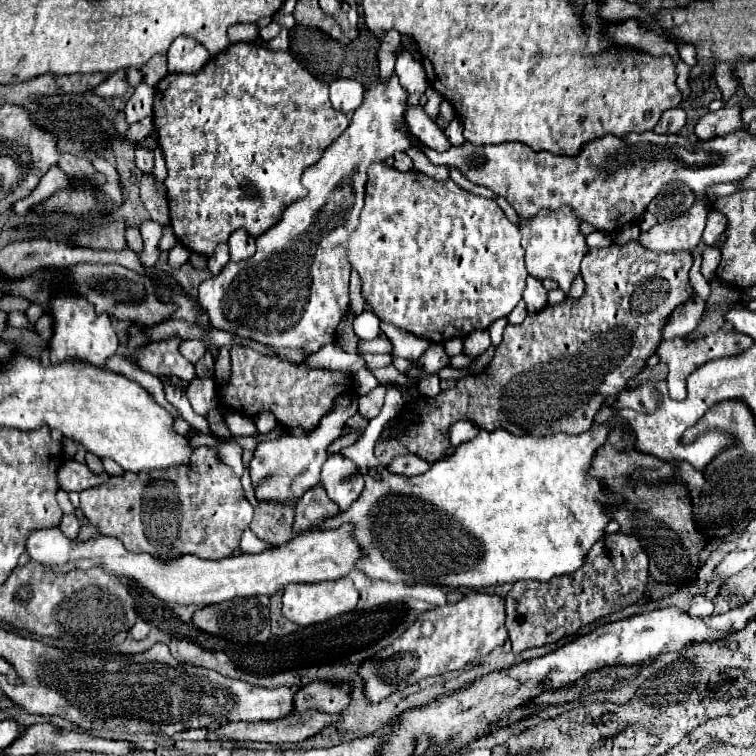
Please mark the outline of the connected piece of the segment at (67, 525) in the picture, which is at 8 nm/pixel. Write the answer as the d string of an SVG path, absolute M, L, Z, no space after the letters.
M67 514L67 516L63 516L63 520L61 520L59 528L61 528L61 532L63 532L65 536L75 538L75 536L79 534L79 522L77 522L75 514Z

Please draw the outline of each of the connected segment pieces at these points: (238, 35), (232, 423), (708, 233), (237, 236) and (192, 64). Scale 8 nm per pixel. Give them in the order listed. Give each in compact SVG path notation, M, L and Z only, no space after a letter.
M235 24L229 28L229 40L235 42L251 42L257 38L257 26L255 24Z
M235 412L233 416L227 416L227 426L229 426L233 436L251 436L251 434L257 434L253 418L243 416L241 412Z
M711 210L707 216L707 226L703 230L703 242L707 246L713 246L723 232L725 232L725 216Z
M245 230L233 232L233 236L229 236L227 244L229 244L229 252L231 252L233 262L245 260L255 252L255 238Z
M179 36L171 44L167 58L169 58L169 72L199 74L211 56L197 40L189 36Z

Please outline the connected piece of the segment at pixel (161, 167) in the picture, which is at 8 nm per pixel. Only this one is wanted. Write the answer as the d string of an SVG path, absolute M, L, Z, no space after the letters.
M159 147L154 150L153 173L155 174L155 177L160 181L164 181L167 176L167 169L165 165L164 156Z

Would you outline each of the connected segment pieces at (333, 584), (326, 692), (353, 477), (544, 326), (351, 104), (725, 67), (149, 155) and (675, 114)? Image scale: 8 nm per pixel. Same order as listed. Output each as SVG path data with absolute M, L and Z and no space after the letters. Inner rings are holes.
M349 578L317 582L317 584L289 584L289 588L283 590L283 614L299 626L327 622L339 614L355 610L357 602L359 602L359 594Z
M315 680L303 686L295 694L291 714L303 714L303 712L339 714L347 706L347 702L349 702L347 686L331 686L323 680Z
M339 452L331 454L323 464L321 484L325 486L327 496L335 500L341 510L349 508L363 490L359 470L355 470L355 464Z
M635 242L589 250L581 262L581 278L585 280L585 294L581 298L567 296L561 304L549 304L539 312L529 314L517 326L507 324L503 342L497 346L491 364L481 374L459 380L455 388L445 390L435 398L419 396L415 402L405 404L403 416L391 420L383 434L401 442L411 454L435 464L451 446L449 428L459 420L469 420L477 428L489 432L503 428L515 436L551 436L559 432L577 436L577 432L589 430L603 400L625 390L627 380L639 374L643 362L655 352L661 342L659 330L665 318L691 298L691 266L693 256L689 252L649 252Z
M335 80L331 82L331 104L335 110L351 116L363 100L365 88L357 80Z
M719 62L719 64L715 65L712 75L718 87L721 88L721 92L723 92L723 100L727 102L733 94L736 94L739 86L738 82L734 79L734 75L730 71L729 64Z
M139 146L139 148L135 150L135 164L137 164L139 170L151 174L151 170L153 170L153 148Z
M671 108L671 110L661 114L661 118L657 122L659 124L657 130L661 134L675 134L685 126L685 120L687 120L687 114L683 108Z

